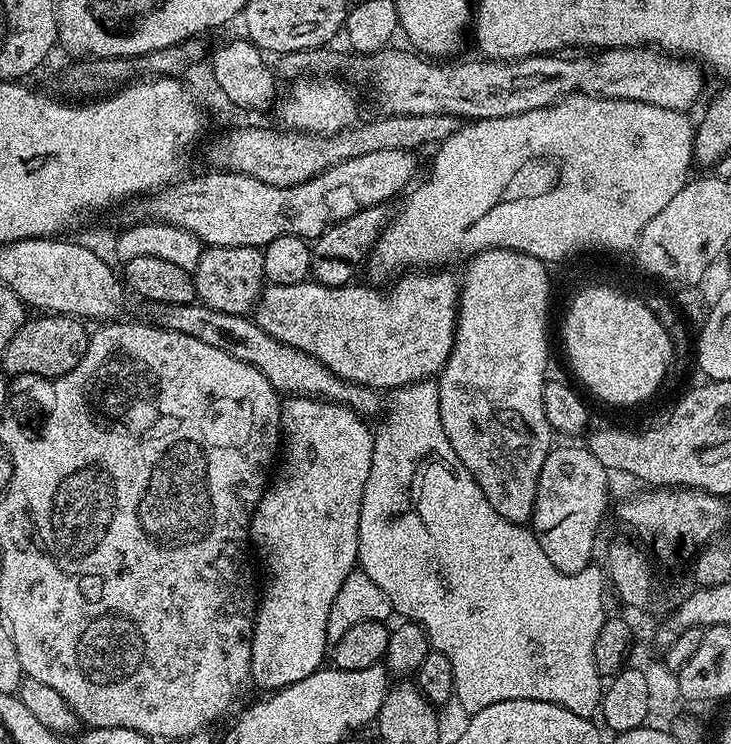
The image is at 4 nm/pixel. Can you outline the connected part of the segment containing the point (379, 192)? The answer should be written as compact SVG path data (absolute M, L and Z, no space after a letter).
M376 150L373 153L359 155L358 158L347 159L327 168L322 174L290 187L270 186L260 179L250 178L240 172L212 172L192 178L183 179L173 185L141 199L136 208L137 217L148 222L182 226L190 230L201 243L209 247L224 246L252 246L263 248L274 238L280 236L296 236L307 240L315 240L330 226L336 225L346 218L361 212L366 208L375 208L387 203L400 190L404 189L412 180L417 168L417 156L410 150Z

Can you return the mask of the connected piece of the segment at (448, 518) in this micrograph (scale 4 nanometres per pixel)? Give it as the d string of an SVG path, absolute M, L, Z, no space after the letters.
M435 379L422 380L418 384L407 384L401 388L395 389L391 393L392 396L387 397L386 411L383 413L382 421L384 425L374 432L374 454L370 462L370 478L366 478L366 490L362 490L362 510L360 511L360 521L358 522L358 561L359 571L364 572L370 578L370 582L374 582L374 586L378 586L378 590L382 590L382 594L386 594L386 598L390 598L392 603L392 611L398 617L405 621L421 624L424 633L428 635L428 643L435 651L446 654L446 658L450 658L450 666L454 670L454 693L455 703L460 703L465 708L465 713L471 714L478 710L486 710L486 706L494 706L494 702L510 702L511 700L537 700L538 702L550 702L562 706L566 710L570 710L579 716L589 718L597 715L600 707L600 698L602 695L602 677L598 666L594 662L594 644L598 642L598 634L602 631L602 626L606 619L606 611L604 612L604 588L606 592L606 572L603 567L589 566L583 568L580 572L563 572L558 570L558 566L554 566L554 562L550 562L550 558L546 558L546 550L542 550L542 546L536 540L536 534L531 527L523 524L515 524L506 518L502 518L502 514L498 514L498 510L494 510L494 506L490 506L490 502L486 502L486 498L482 494L482 490L478 486L478 482L470 474L470 470L466 470L466 466L462 466L462 458L458 458L458 454L454 454L454 446L450 446L450 438L446 434L446 430L442 426L442 418L440 417L440 385Z

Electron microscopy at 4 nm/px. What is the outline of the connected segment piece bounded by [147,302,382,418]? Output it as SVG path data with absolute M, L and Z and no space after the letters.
M193 302L191 304L153 304L147 305L148 312L159 327L169 328L172 332L186 334L190 338L198 338L206 342L206 346L218 346L218 350L226 350L234 358L246 362L257 368L274 386L277 394L288 396L315 396L321 400L332 400L347 408L353 408L359 416L371 418L379 417L382 412L382 396L377 389L367 388L349 380L338 378L326 366L284 342L278 342L262 326L258 326L255 319L238 314L222 314L222 310L208 308L205 304Z

